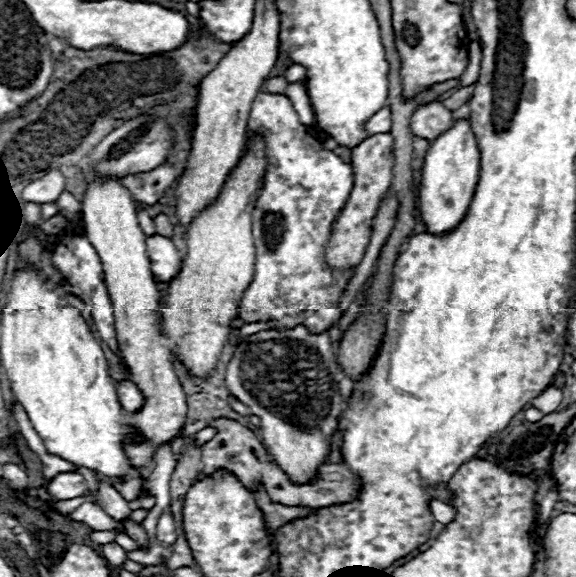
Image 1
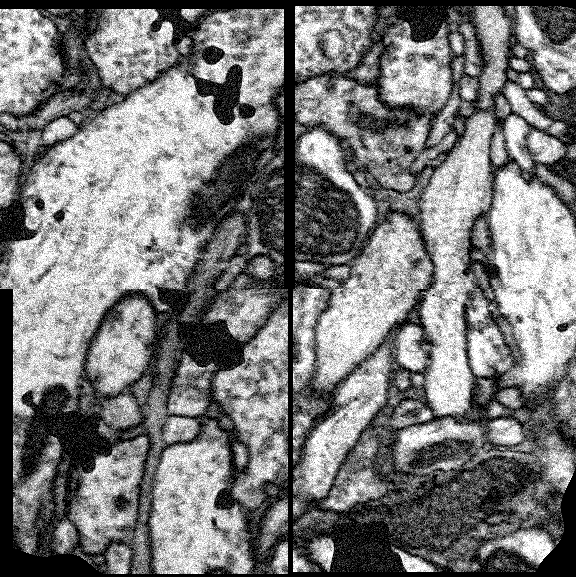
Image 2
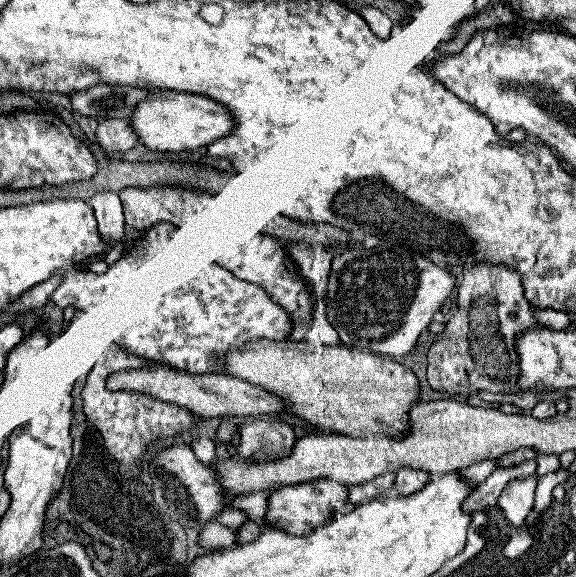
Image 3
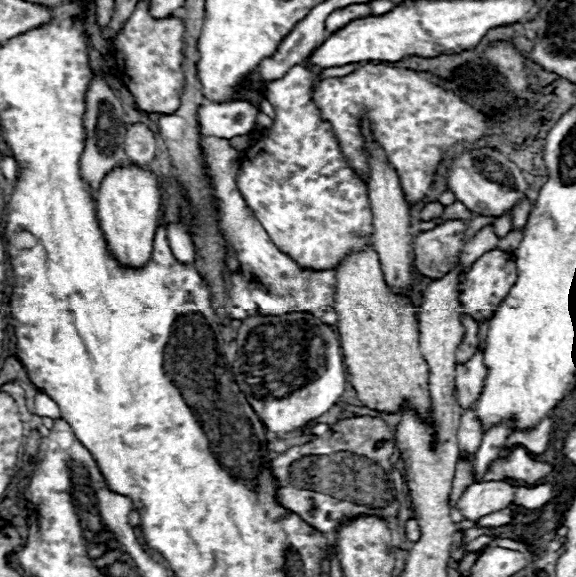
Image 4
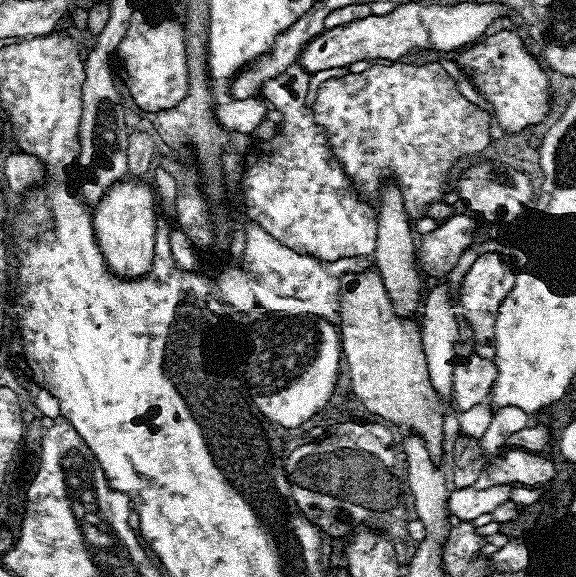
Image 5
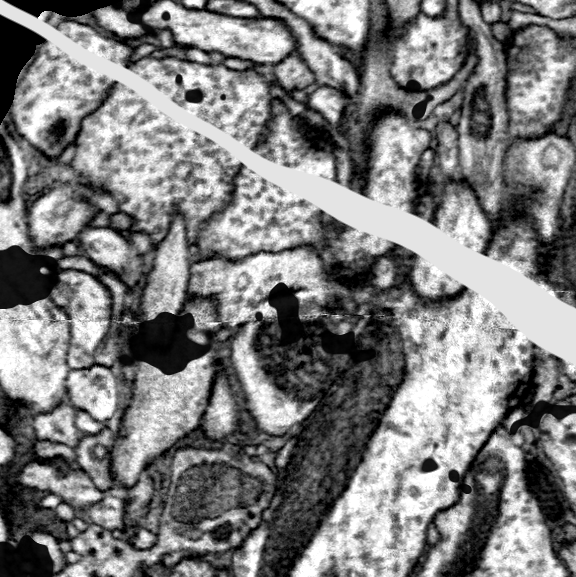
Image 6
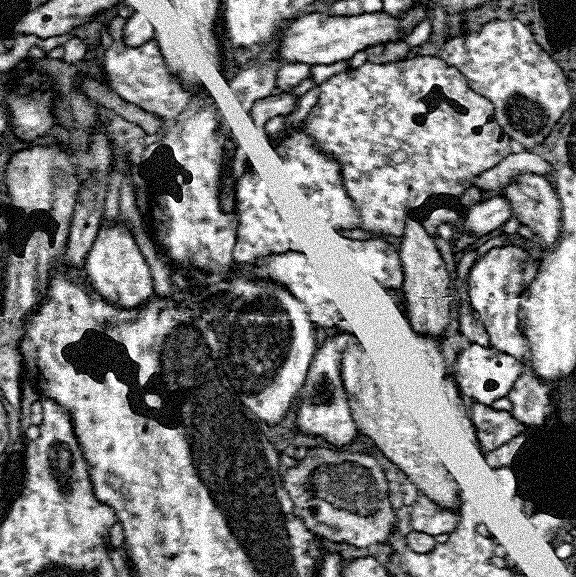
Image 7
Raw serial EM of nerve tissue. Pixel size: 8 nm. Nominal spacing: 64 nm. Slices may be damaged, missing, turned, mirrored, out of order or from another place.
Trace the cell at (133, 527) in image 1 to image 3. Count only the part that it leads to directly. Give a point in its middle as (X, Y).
(511, 460)

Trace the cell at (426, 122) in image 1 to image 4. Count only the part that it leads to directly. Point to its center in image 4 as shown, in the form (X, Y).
(140, 145)

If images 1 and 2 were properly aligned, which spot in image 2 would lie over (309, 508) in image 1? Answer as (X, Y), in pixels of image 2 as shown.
(322, 76)

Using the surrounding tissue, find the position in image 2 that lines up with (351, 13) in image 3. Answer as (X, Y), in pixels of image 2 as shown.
(50, 152)

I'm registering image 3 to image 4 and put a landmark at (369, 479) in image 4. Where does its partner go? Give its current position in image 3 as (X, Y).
(491, 371)

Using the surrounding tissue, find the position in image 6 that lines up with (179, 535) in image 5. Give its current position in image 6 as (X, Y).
(386, 551)

